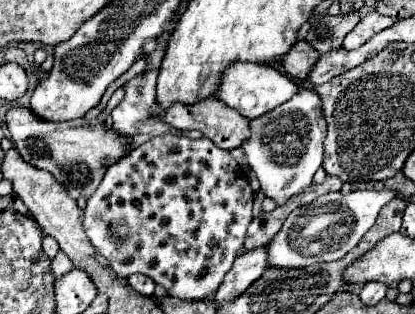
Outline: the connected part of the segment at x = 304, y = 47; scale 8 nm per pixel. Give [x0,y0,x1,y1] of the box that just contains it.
[283,41,319,83]

